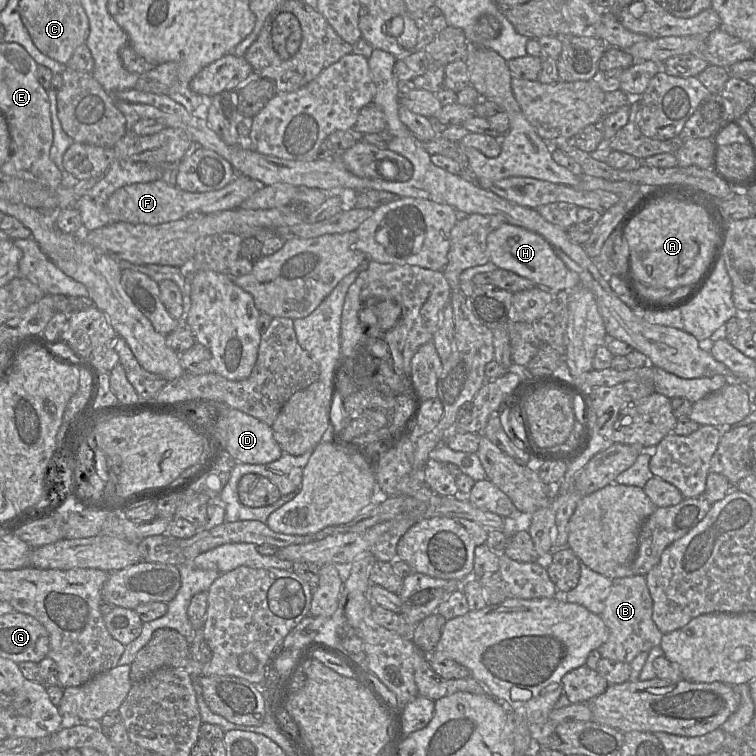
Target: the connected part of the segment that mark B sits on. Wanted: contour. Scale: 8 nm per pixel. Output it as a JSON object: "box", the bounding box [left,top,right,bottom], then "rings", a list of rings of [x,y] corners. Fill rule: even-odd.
{"box":[597,575,663,663],"rings":[[[644,575],[612,579],[612,587],[605,600],[604,610],[600,614],[609,631],[607,641],[597,650],[602,658],[631,663],[643,651],[649,652],[659,646],[663,633],[652,618],[653,599],[647,587]]]}

